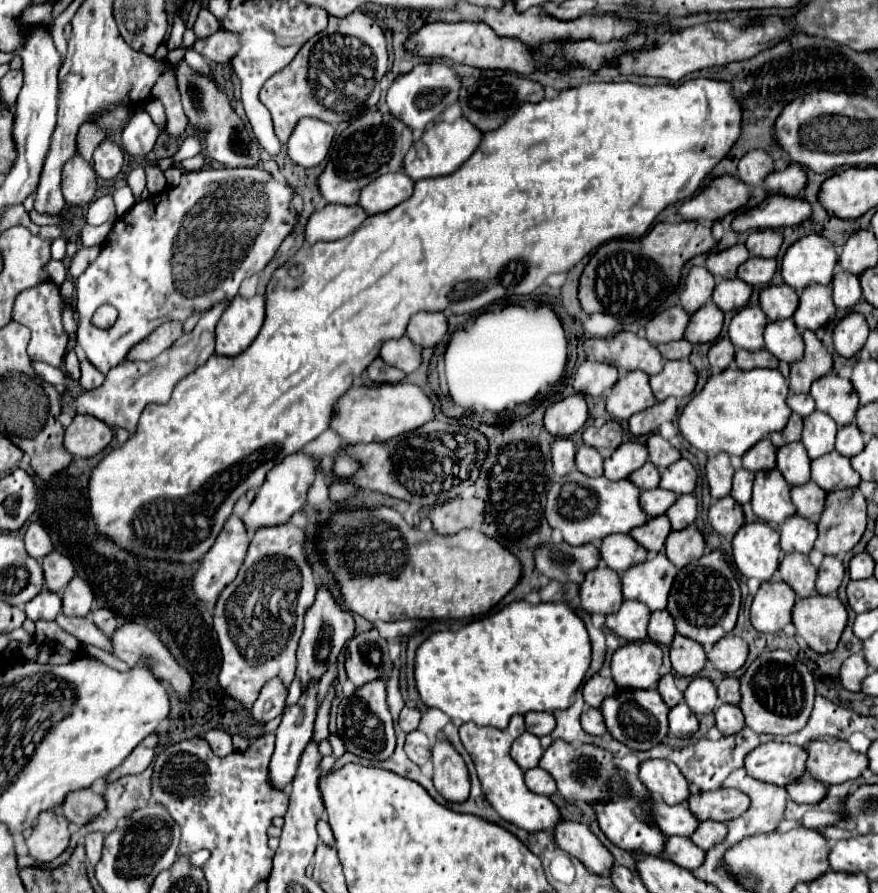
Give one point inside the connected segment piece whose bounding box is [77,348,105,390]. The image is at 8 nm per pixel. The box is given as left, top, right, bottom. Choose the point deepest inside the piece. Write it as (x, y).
(90, 377)

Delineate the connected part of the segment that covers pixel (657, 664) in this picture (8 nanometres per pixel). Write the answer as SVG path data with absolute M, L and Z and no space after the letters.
M631 642L621 646L611 658L611 674L619 688L627 690L647 690L655 688L661 674L663 652L651 642Z

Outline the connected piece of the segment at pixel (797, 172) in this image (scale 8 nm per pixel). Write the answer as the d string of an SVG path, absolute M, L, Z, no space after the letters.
M799 164L787 166L785 170L777 170L765 178L765 186L771 190L771 194L783 194L783 196L801 196L809 178L803 172Z

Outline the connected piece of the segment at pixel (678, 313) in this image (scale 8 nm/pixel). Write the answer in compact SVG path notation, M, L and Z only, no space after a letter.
M673 306L657 314L645 328L647 340L655 346L667 344L673 340L681 340L685 334L685 328L689 324L689 314L681 306Z

